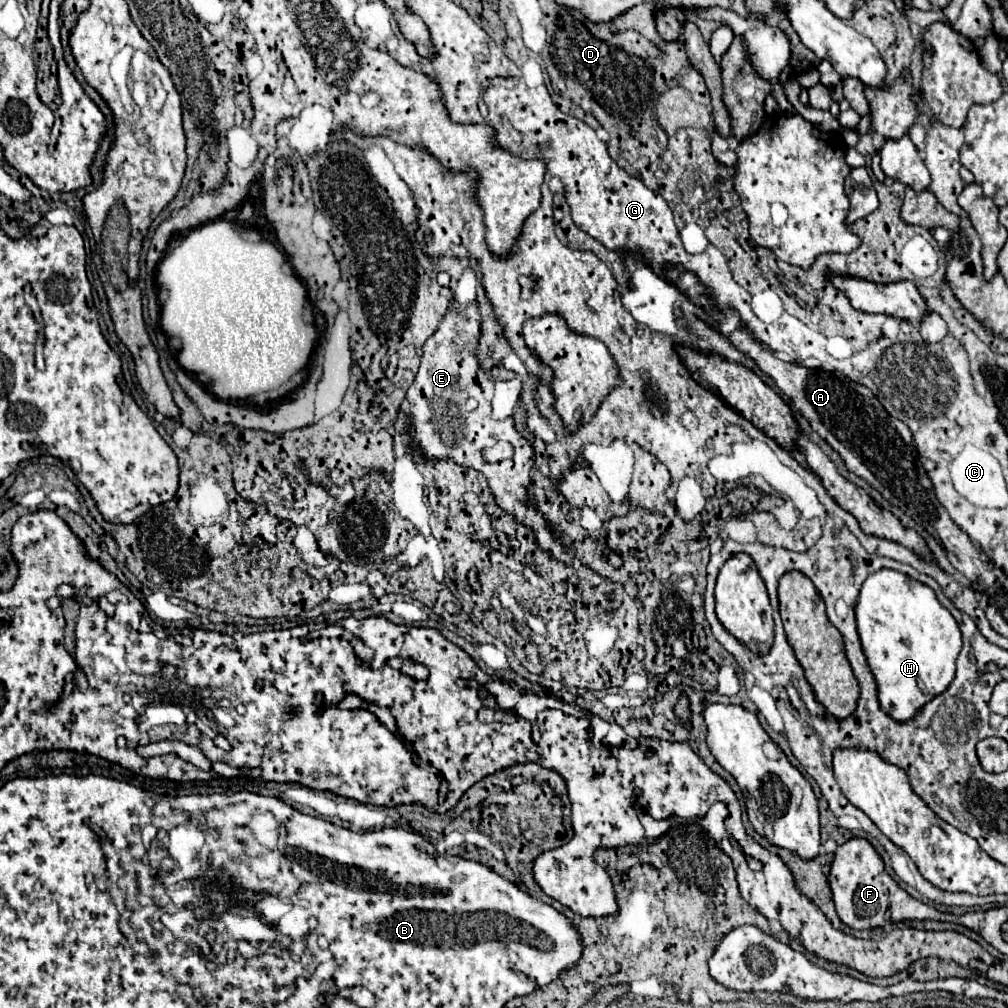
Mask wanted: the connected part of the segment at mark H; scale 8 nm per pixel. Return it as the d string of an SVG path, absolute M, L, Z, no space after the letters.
M892 569L868 575L856 603L856 625L878 687L880 707L892 719L900 723L914 719L928 701L952 683L962 635L956 619L940 605L930 587Z

